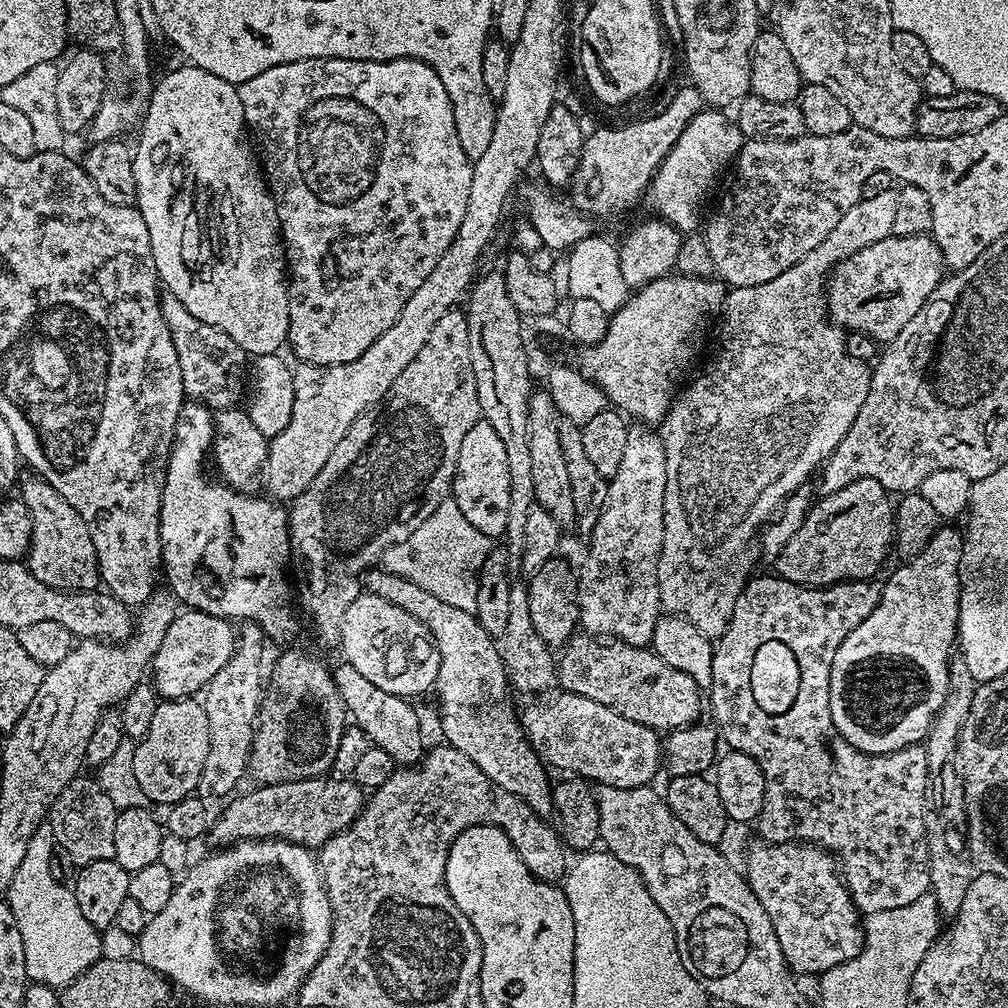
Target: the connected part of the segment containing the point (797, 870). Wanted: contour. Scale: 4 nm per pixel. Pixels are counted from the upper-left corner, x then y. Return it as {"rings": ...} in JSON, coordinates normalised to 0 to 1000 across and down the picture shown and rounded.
{"rings":[[[753,836],[743,840],[736,865],[764,911],[782,960],[809,969],[856,944],[855,906],[841,885],[829,850],[812,837]]]}

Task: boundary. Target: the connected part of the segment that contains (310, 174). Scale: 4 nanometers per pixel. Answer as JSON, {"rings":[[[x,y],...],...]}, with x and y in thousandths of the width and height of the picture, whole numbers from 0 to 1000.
{"rings":[[[335,58],[297,60],[268,65],[268,69],[260,69],[260,73],[255,73],[253,77],[234,84],[234,88],[236,97],[240,101],[245,130],[260,152],[260,170],[275,202],[278,229],[282,235],[288,304],[285,340],[288,345],[290,341],[290,349],[295,353],[295,358],[303,361],[331,363],[351,359],[351,355],[363,351],[363,347],[367,347],[367,343],[371,343],[371,339],[375,339],[375,335],[379,335],[379,331],[383,331],[383,327],[391,323],[395,312],[399,312],[411,288],[415,288],[415,284],[423,280],[427,268],[435,264],[435,256],[438,256],[446,240],[450,240],[450,232],[454,232],[454,224],[458,224],[458,215],[462,212],[462,200],[466,197],[469,160],[464,158],[462,149],[458,149],[458,141],[454,141],[454,125],[450,117],[446,93],[442,93],[442,85],[438,85],[438,77],[435,77],[429,66],[420,63],[418,60],[336,60]]]}

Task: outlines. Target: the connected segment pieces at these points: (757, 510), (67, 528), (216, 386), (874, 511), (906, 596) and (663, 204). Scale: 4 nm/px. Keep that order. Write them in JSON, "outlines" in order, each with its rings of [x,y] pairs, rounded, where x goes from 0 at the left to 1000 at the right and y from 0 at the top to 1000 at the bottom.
{"outlines":[[[[889,188],[857,194],[847,204],[843,204],[843,208],[839,208],[839,212],[835,212],[835,220],[831,220],[827,224],[827,228],[823,228],[819,240],[815,240],[815,244],[804,248],[804,252],[800,252],[800,256],[796,256],[791,262],[784,264],[784,268],[772,272],[772,276],[764,276],[764,280],[756,280],[756,284],[726,286],[718,295],[716,307],[718,322],[714,325],[714,346],[711,347],[710,354],[699,363],[698,370],[683,386],[680,384],[672,392],[671,396],[667,398],[666,405],[663,406],[663,412],[657,418],[657,426],[659,425],[657,436],[661,446],[661,490],[659,491],[659,533],[657,534],[657,550],[653,558],[656,604],[662,610],[680,613],[700,632],[712,633],[721,625],[724,613],[728,609],[728,597],[732,597],[739,579],[744,574],[742,563],[745,562],[746,556],[742,553],[742,539],[745,536],[747,539],[748,533],[755,527],[756,521],[771,507],[772,501],[778,493],[791,487],[797,481],[794,479],[801,474],[802,470],[806,467],[809,469],[817,460],[821,451],[828,446],[831,438],[835,438],[835,435],[843,427],[847,415],[851,415],[851,407],[855,407],[855,399],[859,399],[859,391],[863,387],[865,379],[865,369],[862,362],[860,365],[855,358],[848,357],[841,350],[841,341],[837,338],[838,326],[832,321],[825,320],[822,314],[818,275],[834,258],[840,258],[851,248],[855,248],[859,244],[867,244],[867,240],[875,240],[875,236],[885,233],[890,205],[891,189]]],[[[28,470],[23,476],[24,473],[18,480],[18,492],[27,502],[32,519],[32,533],[26,549],[28,564],[38,577],[46,577],[46,581],[59,583],[62,587],[92,586],[100,578],[99,561],[85,518],[81,518],[77,506],[73,506],[73,502],[69,502],[69,498],[42,473]]],[[[160,289],[159,307],[161,315],[165,315],[173,347],[177,347],[184,394],[207,407],[235,404],[244,393],[244,351],[240,343],[236,343],[228,331],[200,319],[200,315],[192,315],[169,289]]],[[[851,474],[847,478],[843,478],[839,482],[835,482],[835,486],[827,486],[826,488],[822,488],[820,490],[814,491],[813,493],[814,496],[805,501],[802,506],[801,514],[796,518],[796,522],[792,526],[792,530],[788,530],[788,534],[784,534],[784,538],[780,538],[780,542],[777,546],[774,547],[774,551],[769,553],[768,560],[770,560],[770,563],[768,563],[769,570],[776,572],[777,575],[783,575],[784,577],[788,577],[789,579],[800,579],[803,581],[820,581],[823,579],[834,579],[836,575],[865,575],[868,572],[868,567],[872,565],[873,563],[877,560],[877,555],[880,554],[881,548],[883,552],[883,545],[887,540],[887,496],[883,489],[880,488],[879,485],[875,482],[875,478],[867,478],[867,474]]],[[[948,522],[932,524],[910,552],[898,555],[894,563],[886,565],[885,572],[876,576],[867,609],[855,621],[843,625],[839,637],[827,649],[827,661],[823,661],[823,712],[827,712],[831,728],[851,744],[874,750],[914,737],[938,696],[940,658],[950,639],[952,622],[952,563],[956,560],[957,534],[953,525],[951,528],[944,523]]],[[[695,109],[677,129],[673,141],[669,141],[665,153],[661,153],[654,169],[643,182],[641,199],[651,209],[648,211],[676,231],[687,232],[691,229],[695,221],[694,209],[697,208],[710,178],[721,167],[723,170],[724,164],[734,152],[734,146],[738,144],[739,137],[729,118],[722,116],[721,119],[718,115],[721,114],[714,109]]]]}

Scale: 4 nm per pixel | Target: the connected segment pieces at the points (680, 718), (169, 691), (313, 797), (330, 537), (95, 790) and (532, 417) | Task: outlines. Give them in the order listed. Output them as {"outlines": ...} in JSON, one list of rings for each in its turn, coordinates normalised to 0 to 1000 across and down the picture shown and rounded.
{"outlines":[[[[572,629],[559,642],[553,667],[556,683],[559,686],[586,692],[589,696],[596,696],[597,699],[605,700],[611,707],[617,708],[619,712],[654,726],[668,726],[682,722],[695,713],[696,683],[687,671],[665,661],[644,642],[629,642],[615,635],[599,636],[585,629]]],[[[176,606],[149,660],[149,678],[156,690],[163,694],[182,694],[193,691],[201,685],[208,673],[228,657],[234,644],[236,631],[229,621],[225,614],[203,607]]],[[[314,772],[254,780],[254,783],[244,790],[235,789],[227,793],[223,797],[227,798],[218,810],[219,831],[222,835],[273,831],[303,839],[321,837],[329,829],[345,821],[359,801],[359,783],[350,778],[348,773],[325,773]]],[[[449,308],[438,312],[438,315],[435,315],[435,323],[431,323],[431,327],[427,327],[427,335],[423,335],[423,343],[419,343],[419,347],[415,347],[415,355],[411,355],[411,359],[407,359],[407,363],[403,363],[403,367],[399,367],[399,371],[395,371],[395,375],[391,375],[391,383],[387,383],[387,387],[375,403],[366,405],[349,420],[347,427],[343,427],[339,438],[335,438],[335,442],[331,442],[331,450],[327,450],[327,454],[323,454],[323,462],[319,462],[319,466],[315,466],[312,478],[308,478],[306,485],[300,490],[296,490],[285,505],[286,532],[290,535],[288,548],[293,559],[295,556],[299,565],[302,566],[302,576],[299,577],[298,583],[296,579],[296,599],[297,602],[299,599],[306,606],[306,611],[310,614],[310,619],[313,622],[315,630],[336,632],[343,605],[347,602],[347,597],[351,597],[351,593],[355,593],[359,586],[358,572],[361,568],[374,563],[380,557],[383,546],[387,546],[387,542],[395,542],[395,538],[403,538],[403,534],[407,534],[407,530],[411,530],[411,526],[415,526],[415,522],[419,522],[419,518],[423,518],[423,514],[427,514],[427,510],[431,510],[431,506],[435,506],[438,498],[445,495],[448,475],[454,462],[454,442],[458,442],[458,435],[462,435],[466,423],[470,423],[477,415],[474,383],[470,375],[470,363],[466,359],[464,315],[459,309]]],[[[86,768],[74,770],[52,797],[50,820],[55,840],[59,844],[61,841],[75,859],[113,853],[113,815],[116,805],[113,796],[109,796],[109,792],[105,792],[100,784],[98,773],[91,771],[90,774]]],[[[544,387],[529,388],[524,396],[524,422],[526,423],[526,463],[530,470],[532,500],[558,522],[571,519],[569,490],[565,486],[565,466],[562,466],[562,454],[558,450],[558,438],[554,438],[554,427],[558,414],[553,409],[550,395]]]]}

